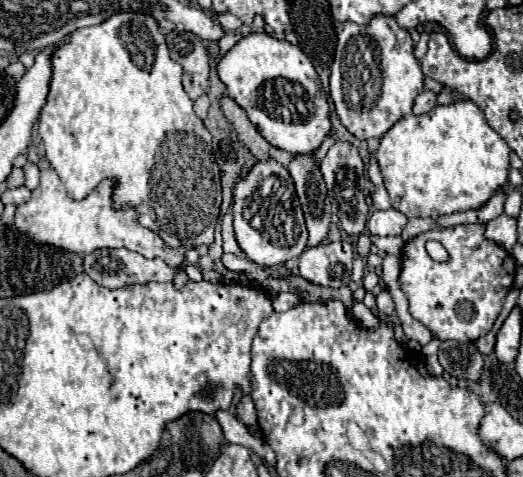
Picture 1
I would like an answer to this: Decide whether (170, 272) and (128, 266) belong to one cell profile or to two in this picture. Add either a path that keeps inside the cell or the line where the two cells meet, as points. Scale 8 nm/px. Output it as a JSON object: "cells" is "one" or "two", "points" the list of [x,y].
{"cells":"one","points":[[143,266]]}

